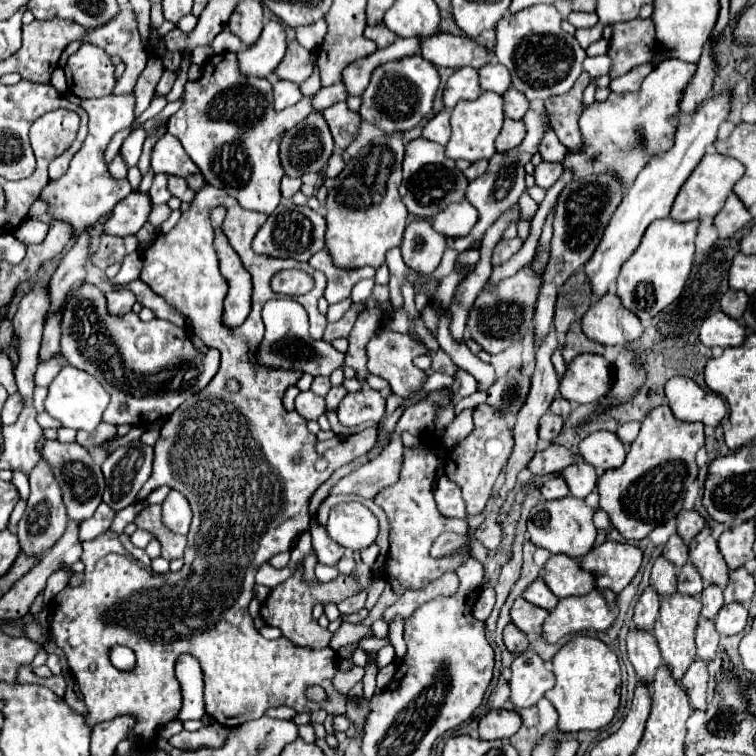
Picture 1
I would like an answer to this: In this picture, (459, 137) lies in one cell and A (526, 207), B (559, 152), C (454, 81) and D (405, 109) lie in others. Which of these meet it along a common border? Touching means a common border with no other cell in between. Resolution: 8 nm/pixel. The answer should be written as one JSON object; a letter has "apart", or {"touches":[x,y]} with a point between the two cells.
{"A":"apart","B":"apart","C":{"touches":[466,99]},"D":"apart"}

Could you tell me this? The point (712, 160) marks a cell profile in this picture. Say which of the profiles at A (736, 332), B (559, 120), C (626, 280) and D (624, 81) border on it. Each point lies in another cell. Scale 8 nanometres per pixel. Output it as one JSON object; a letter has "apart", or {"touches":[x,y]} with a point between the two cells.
{"A":"apart","B":"apart","C":{"touches":[682,221]},"D":"apart"}

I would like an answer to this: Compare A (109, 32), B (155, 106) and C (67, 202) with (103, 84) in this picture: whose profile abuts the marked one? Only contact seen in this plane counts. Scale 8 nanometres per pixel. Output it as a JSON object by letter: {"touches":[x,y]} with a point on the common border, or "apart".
{"A":{"touches":[99,46]},"B":"apart","C":{"touches":[96,97]}}

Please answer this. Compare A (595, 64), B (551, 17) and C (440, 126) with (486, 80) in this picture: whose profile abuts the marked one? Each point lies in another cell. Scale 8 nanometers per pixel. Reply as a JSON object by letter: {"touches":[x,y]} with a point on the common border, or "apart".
{"A":"apart","B":{"touches":[508,70]},"C":"apart"}

